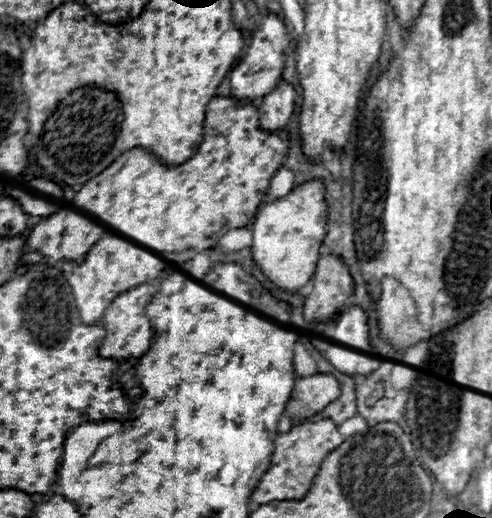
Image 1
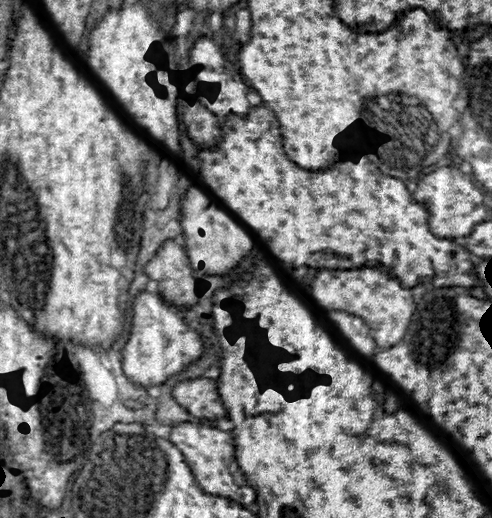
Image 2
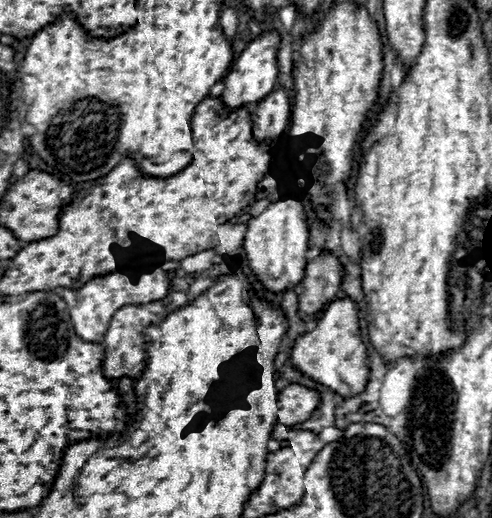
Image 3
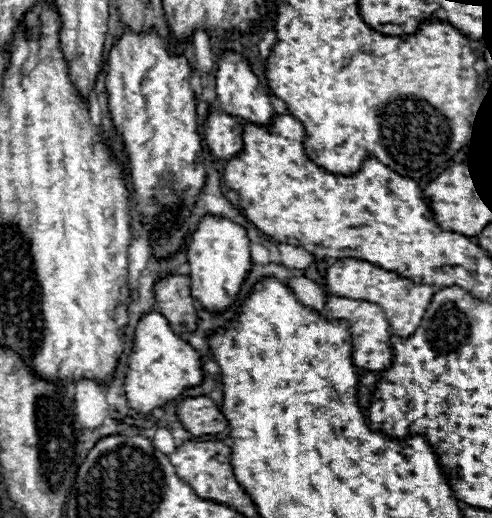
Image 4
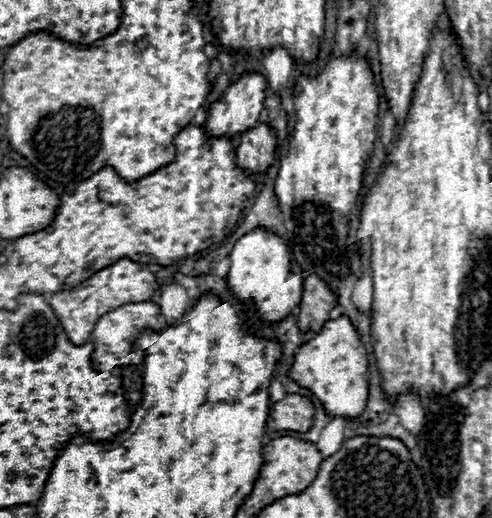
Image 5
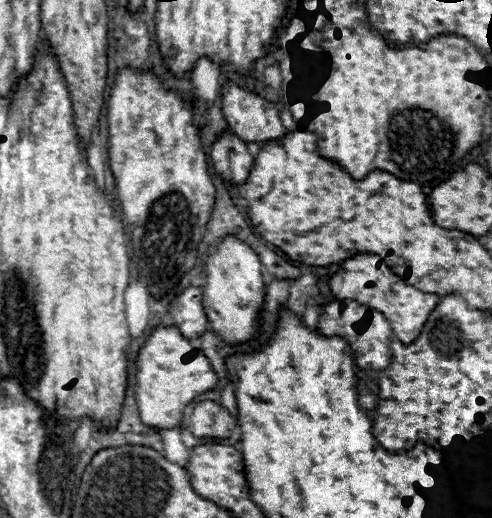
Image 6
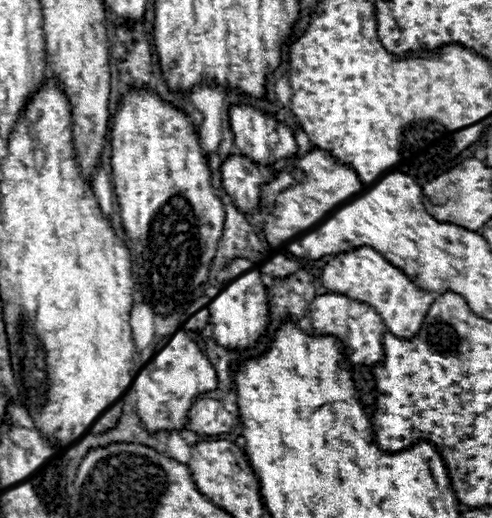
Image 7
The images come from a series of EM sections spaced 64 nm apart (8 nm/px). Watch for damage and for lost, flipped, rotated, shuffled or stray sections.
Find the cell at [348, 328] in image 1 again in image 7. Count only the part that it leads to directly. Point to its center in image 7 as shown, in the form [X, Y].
[170, 372]

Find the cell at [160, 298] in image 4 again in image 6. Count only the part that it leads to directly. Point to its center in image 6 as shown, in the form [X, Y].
[188, 317]

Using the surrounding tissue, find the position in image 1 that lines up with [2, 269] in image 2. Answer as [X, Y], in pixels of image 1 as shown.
[491, 281]

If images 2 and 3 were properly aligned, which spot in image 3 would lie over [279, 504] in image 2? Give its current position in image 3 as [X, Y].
[221, 517]

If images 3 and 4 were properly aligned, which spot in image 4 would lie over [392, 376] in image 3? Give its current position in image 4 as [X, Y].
[97, 383]

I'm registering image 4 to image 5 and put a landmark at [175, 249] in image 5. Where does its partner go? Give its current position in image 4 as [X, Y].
[309, 245]

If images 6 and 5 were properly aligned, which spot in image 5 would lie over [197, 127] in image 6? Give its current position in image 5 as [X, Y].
[287, 131]

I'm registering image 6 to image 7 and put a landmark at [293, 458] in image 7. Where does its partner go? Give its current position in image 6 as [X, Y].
[299, 466]

